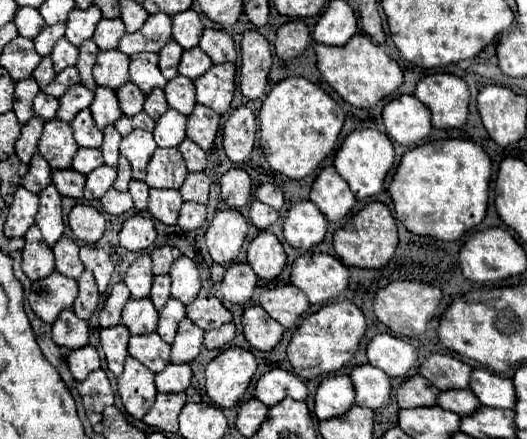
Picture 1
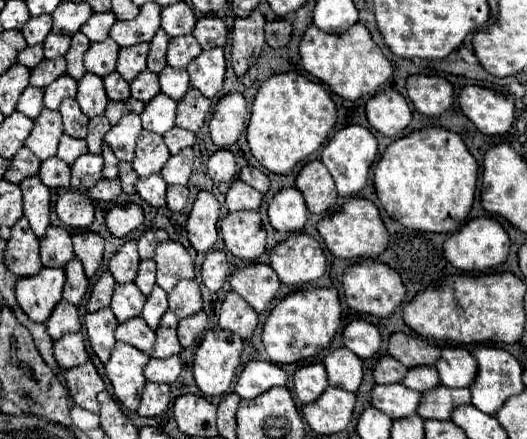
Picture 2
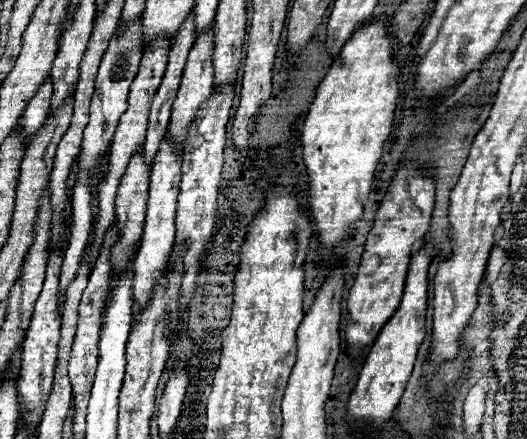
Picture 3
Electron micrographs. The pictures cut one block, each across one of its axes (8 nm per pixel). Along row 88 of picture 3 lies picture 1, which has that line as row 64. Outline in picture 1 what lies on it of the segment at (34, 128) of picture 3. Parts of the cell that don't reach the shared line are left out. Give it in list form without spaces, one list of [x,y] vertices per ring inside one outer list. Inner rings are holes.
[[[44,56],[44,58],[42,58],[42,62],[34,68],[32,78],[38,82],[38,86],[40,86],[40,88],[46,88],[46,86],[52,82],[52,78],[54,78],[54,76],[56,76],[56,72],[54,72],[52,60],[50,60],[50,56]]]

